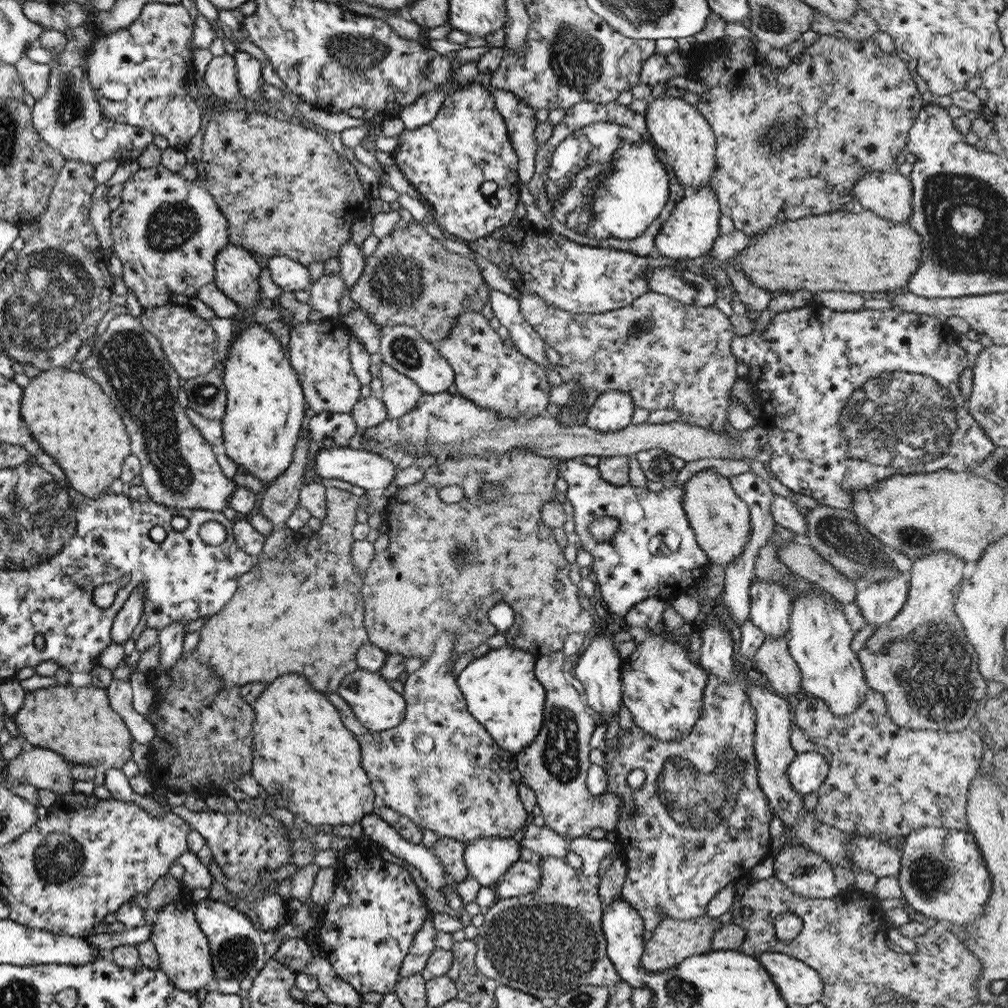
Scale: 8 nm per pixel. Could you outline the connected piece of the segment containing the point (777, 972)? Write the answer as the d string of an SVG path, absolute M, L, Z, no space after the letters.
M763 952L756 957L777 987L787 1006L809 1006L822 993L820 977L804 962L781 952Z

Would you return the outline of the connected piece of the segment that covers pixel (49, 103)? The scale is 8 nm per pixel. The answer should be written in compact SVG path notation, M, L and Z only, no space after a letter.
M85 23L63 30L67 43L55 63L49 63L45 93L35 99L31 109L31 124L39 137L65 159L96 165L104 160L137 158L151 143L153 134L147 129L116 123L105 118L97 104L95 92L85 75L85 52L93 44L91 28Z

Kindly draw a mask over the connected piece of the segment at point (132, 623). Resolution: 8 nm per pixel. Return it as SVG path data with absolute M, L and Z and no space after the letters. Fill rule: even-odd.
M143 582L131 590L131 594L125 599L119 611L115 613L110 628L110 640L115 644L124 644L143 614L143 588L141 585Z

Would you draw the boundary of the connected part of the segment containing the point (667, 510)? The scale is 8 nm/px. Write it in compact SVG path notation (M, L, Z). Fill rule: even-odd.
M580 458L561 461L557 465L557 476L567 483L564 495L566 500L570 502L571 510L573 510L573 539L580 548L592 556L591 571L595 576L595 582L598 582L598 598L604 609L608 609L609 612L617 614L617 616L624 616L629 612L631 606L635 606L643 599L656 597L661 601L670 602L677 595L685 595L689 588L694 588L704 578L708 571L709 562L707 556L697 546L693 529L682 510L681 496L684 485L665 486L661 492L650 492L646 488L633 488L629 485L612 486L600 478L596 467L581 463ZM603 515L615 517L619 521L619 526L617 526L617 532L613 534L612 539L597 542L587 534L587 525L595 517ZM666 529L667 532L671 530L671 532L676 532L681 536L681 550L675 553L663 552L663 554L649 552L647 543L651 540L651 536L657 536L659 532L665 532Z

